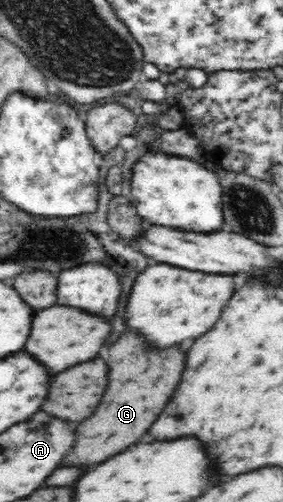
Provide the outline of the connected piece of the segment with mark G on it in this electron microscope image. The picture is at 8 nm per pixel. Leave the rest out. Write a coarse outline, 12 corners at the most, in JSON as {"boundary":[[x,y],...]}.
{"boundary":[[136,333],[110,345],[106,393],[74,425],[66,467],[136,443],[184,369]]}

